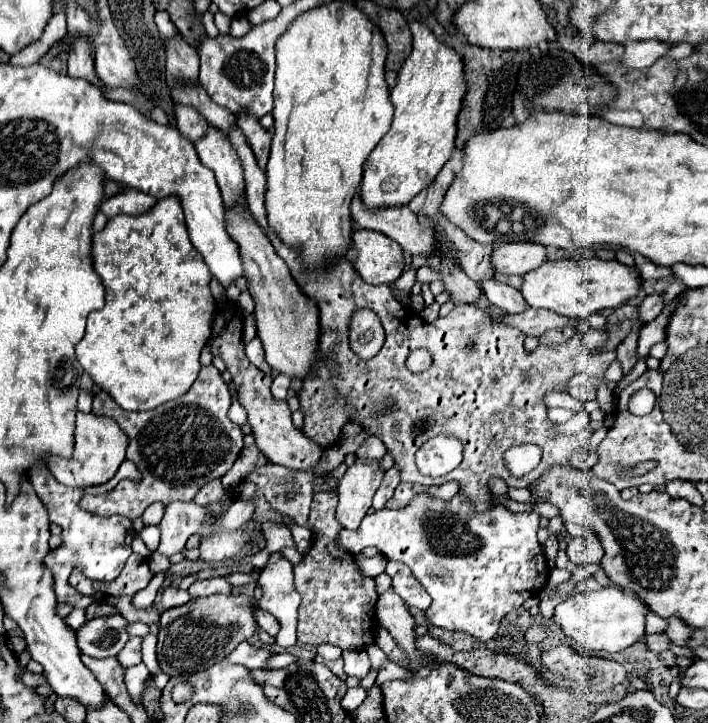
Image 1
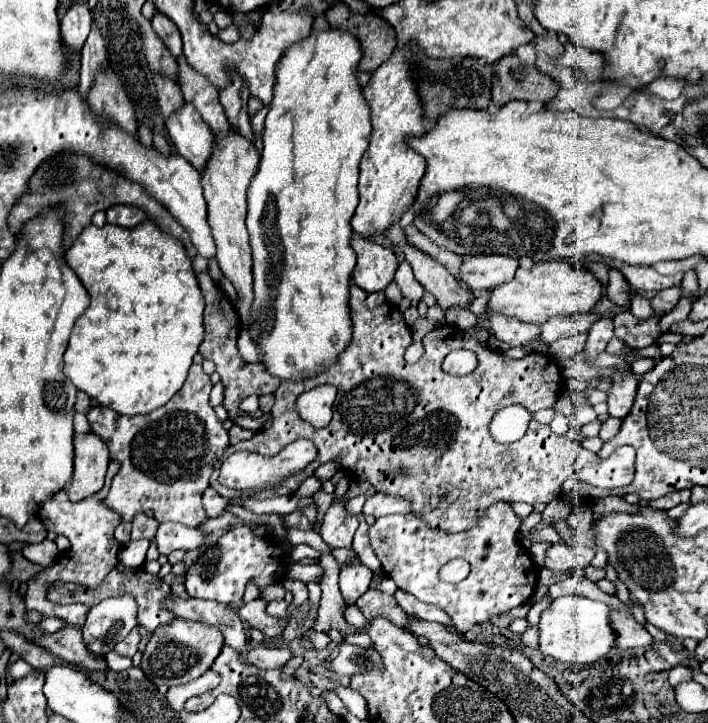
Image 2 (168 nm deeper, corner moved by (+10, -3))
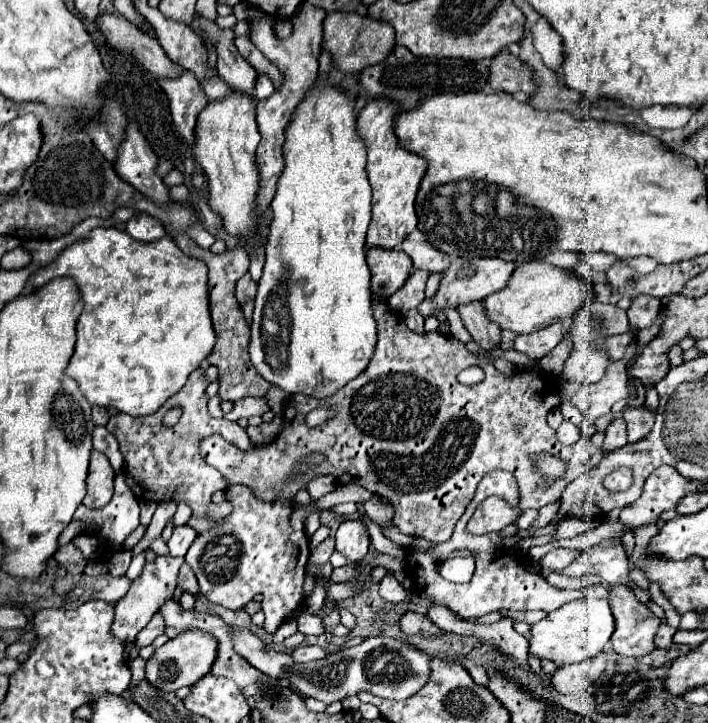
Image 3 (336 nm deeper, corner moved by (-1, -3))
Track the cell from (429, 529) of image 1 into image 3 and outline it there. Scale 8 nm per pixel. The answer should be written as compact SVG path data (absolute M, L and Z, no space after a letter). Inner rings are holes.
M491 472L487 474L487 478L483 478L479 490L475 492L475 498L471 500L471 504L467 506L465 514L461 516L461 520L455 526L453 536L447 542L427 542L427 538L421 536L413 536L411 544L405 548L407 550L407 574L413 580L413 586L427 594L433 602L443 604L447 608L451 608L455 614L459 614L463 620L475 620L483 614L495 612L495 610L545 610L545 612L553 612L559 606L563 606L565 602L577 600L577 598L587 598L587 596L599 596L599 598L607 598L605 588L599 584L595 588L583 588L583 590L557 590L553 588L543 576L531 572L525 564L527 564L527 556L523 552L515 552L513 548L505 548L501 546L501 556L497 552L499 544L505 540L499 532L491 532L491 534L483 534L483 536L475 536L467 532L467 522L473 516L475 508L489 496L499 496L503 498L509 506L517 508L519 506L519 492L517 492L517 482L511 474L507 472ZM459 550L469 550L475 554L477 560L477 570L473 574L473 578L467 584L455 584L455 582L447 582L439 570L443 560L451 554L451 552L459 552Z

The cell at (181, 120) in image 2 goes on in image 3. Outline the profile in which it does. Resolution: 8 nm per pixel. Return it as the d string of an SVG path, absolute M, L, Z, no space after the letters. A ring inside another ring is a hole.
M187 70L183 76L179 76L175 80L163 78L163 80L159 80L159 84L169 98L173 124L177 126L177 130L185 138L185 142L193 146L199 110L203 110L209 104L209 98L203 94L203 88L199 86L197 78Z

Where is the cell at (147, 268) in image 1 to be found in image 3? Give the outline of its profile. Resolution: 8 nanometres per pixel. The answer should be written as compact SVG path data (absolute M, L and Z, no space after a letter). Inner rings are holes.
M95 228L95 230L91 230L91 236L87 240L81 240L81 242L75 242L75 244L67 246L57 256L57 260L53 260L45 268L39 268L31 276L31 288L39 288L41 284L45 284L45 282L49 282L51 278L57 278L57 276L75 278L75 282L77 282L77 286L79 286L79 290L83 294L85 310L83 310L83 314L81 314L81 318L77 322L77 344L75 344L75 354L71 356L71 362L67 366L67 374L79 382L81 392L89 398L91 404L99 404L99 406L105 406L105 408L115 408L115 410L131 414L131 416L155 414L163 406L163 402L167 402L167 398L171 398L173 394L177 394L185 386L189 374L199 368L199 364L211 354L211 350L213 350L213 346L217 342L213 322L211 322L211 314L209 314L207 266L203 266L203 262L183 254L179 250L179 246L173 242L173 238L169 238L169 236L163 236L161 240L155 240L155 242L135 242L127 232L121 232L117 228Z

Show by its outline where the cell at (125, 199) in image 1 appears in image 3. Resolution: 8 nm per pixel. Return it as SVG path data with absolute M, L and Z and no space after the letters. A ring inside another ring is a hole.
M139 212L127 222L127 234L131 234L135 240L141 240L141 242L153 242L165 236L165 228L157 218L145 212Z

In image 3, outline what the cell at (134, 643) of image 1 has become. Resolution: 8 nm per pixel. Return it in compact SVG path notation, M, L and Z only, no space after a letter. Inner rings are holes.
M155 614L155 616L151 618L151 622L137 634L135 646L137 646L137 648L149 646L159 634L163 634L163 618L161 618L161 614Z

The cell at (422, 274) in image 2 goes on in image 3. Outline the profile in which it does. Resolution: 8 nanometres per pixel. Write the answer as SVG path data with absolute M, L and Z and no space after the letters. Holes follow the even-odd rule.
M483 300L461 304L455 310L459 312L459 316L461 316L465 328L469 330L469 334L473 336L473 340L477 344L481 344L483 350L493 350L501 342L501 334L499 334L501 328L487 318Z

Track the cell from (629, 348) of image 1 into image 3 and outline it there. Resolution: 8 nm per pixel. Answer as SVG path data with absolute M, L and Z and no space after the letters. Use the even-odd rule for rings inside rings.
M643 404L643 406L635 406L623 408L623 420L627 422L627 432L629 432L629 442L637 442L639 438L645 438L647 432L651 430L651 422L653 422L653 412Z

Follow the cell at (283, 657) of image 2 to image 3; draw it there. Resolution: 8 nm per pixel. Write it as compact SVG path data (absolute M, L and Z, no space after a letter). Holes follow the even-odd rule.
M299 646L291 650L289 654L295 658L295 662L315 662L315 660L325 658L327 652L321 646Z

